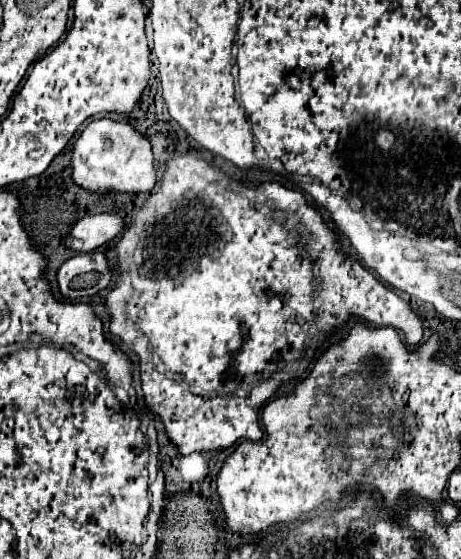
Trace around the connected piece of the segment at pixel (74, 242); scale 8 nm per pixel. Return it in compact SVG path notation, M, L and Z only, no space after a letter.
M101 212L95 216L81 218L73 226L67 238L67 246L77 252L91 252L103 246L105 242L113 240L123 230L125 230L125 220L117 212Z

